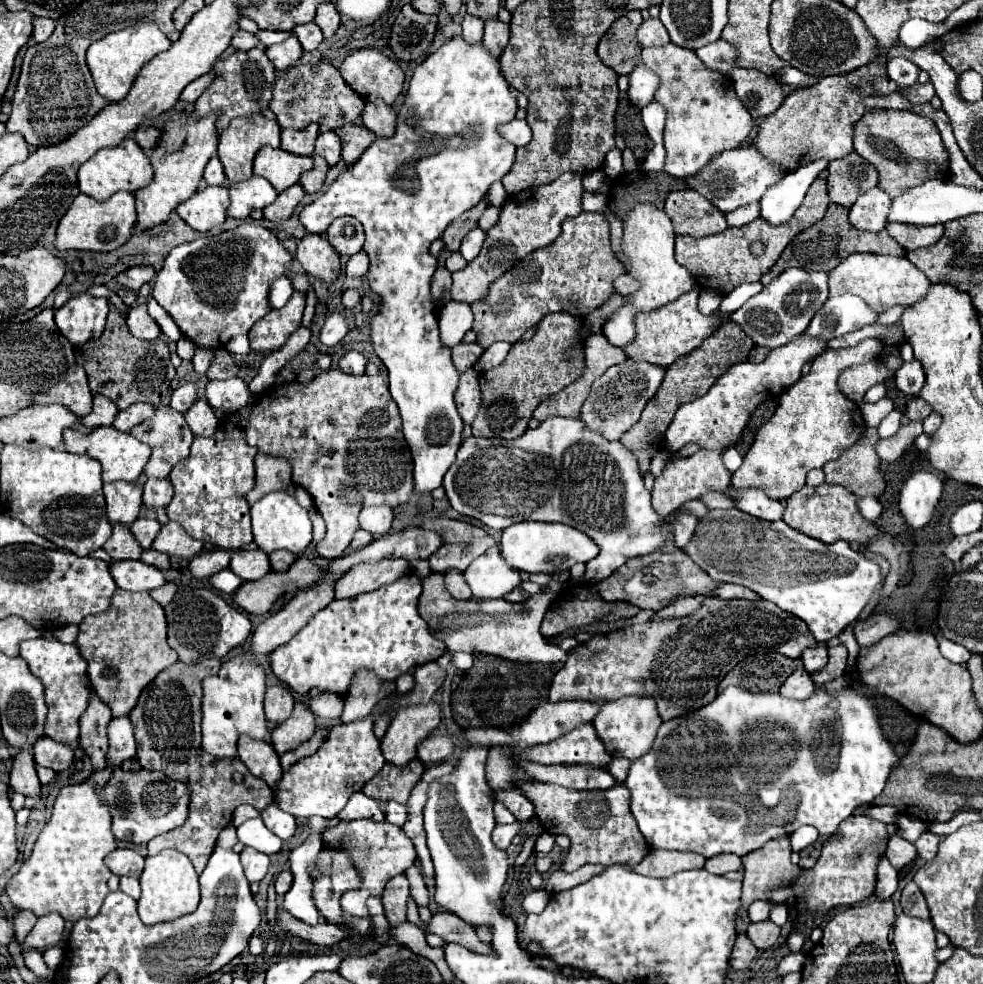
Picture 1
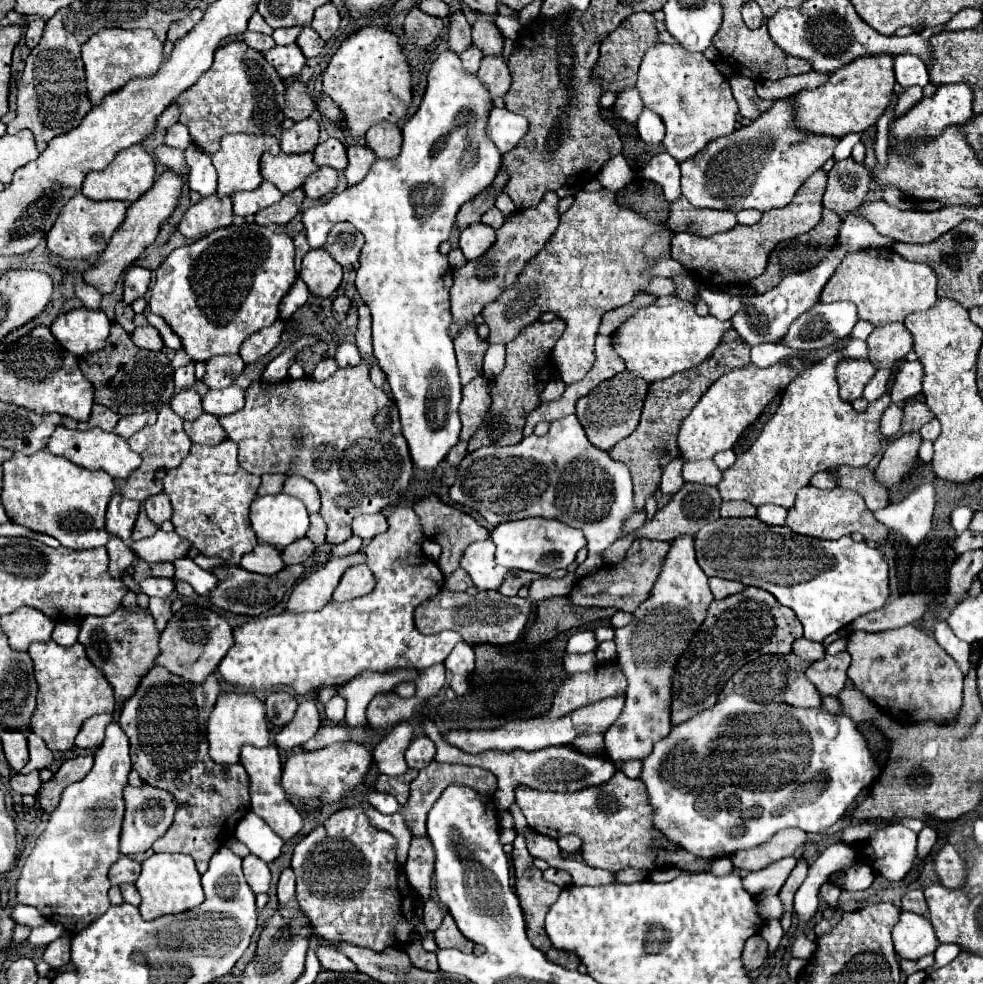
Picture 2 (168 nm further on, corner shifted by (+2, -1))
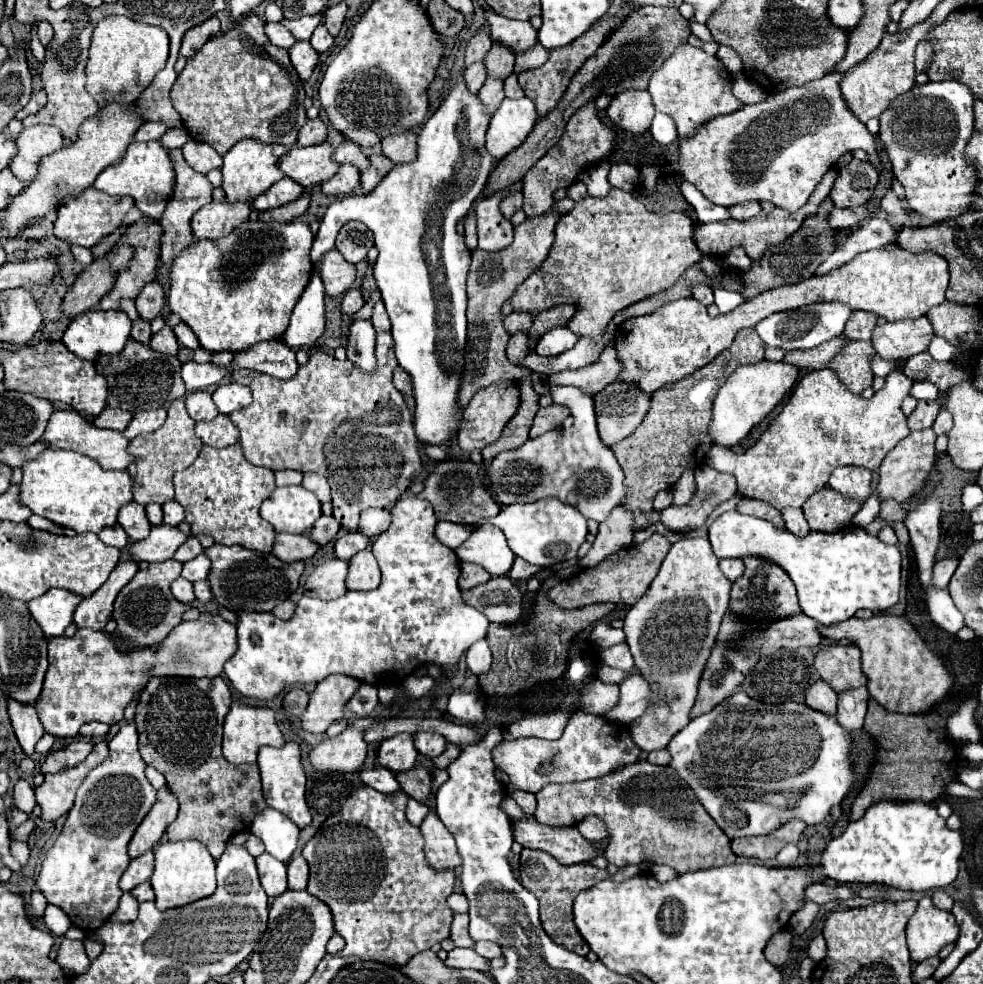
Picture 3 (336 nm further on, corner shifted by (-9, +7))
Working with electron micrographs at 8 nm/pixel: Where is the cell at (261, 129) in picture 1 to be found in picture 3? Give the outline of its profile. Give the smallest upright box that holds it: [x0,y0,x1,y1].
[223,138,289,204]

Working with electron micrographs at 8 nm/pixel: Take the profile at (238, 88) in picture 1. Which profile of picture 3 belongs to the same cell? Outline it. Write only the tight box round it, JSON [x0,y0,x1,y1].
[171,14,307,156]

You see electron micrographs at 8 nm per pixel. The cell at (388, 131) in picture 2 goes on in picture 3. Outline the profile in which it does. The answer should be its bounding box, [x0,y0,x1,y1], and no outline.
[381,132,417,164]

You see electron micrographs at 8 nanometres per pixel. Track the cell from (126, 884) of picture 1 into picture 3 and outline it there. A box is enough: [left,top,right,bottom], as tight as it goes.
[131,882,155,902]

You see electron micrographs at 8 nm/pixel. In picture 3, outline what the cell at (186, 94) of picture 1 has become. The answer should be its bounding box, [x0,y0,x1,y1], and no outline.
[135,122,167,142]

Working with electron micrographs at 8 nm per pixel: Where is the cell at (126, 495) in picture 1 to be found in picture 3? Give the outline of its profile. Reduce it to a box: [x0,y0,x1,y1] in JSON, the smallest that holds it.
[117,502,151,542]

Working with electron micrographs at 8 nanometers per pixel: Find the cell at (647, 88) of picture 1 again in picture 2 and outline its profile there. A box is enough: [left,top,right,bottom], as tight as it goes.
[614,86,644,124]

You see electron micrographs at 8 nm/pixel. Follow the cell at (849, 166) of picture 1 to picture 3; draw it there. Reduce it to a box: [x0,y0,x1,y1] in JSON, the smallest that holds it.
[829,158,877,208]

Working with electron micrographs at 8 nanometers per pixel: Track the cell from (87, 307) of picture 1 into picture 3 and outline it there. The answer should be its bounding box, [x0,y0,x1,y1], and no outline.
[63,310,131,360]

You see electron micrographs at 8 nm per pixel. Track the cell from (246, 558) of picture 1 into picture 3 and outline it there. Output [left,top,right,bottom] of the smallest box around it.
[273,534,319,562]

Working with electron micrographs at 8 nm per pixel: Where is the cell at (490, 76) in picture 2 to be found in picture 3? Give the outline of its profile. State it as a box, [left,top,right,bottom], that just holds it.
[479,78,505,116]

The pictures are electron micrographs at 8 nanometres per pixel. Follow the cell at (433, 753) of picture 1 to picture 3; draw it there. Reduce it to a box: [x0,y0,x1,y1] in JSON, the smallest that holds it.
[413,732,445,758]

